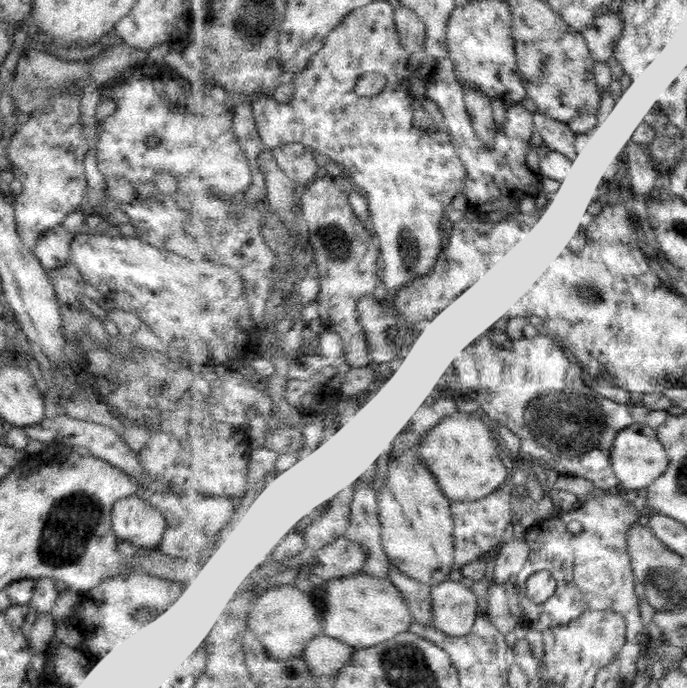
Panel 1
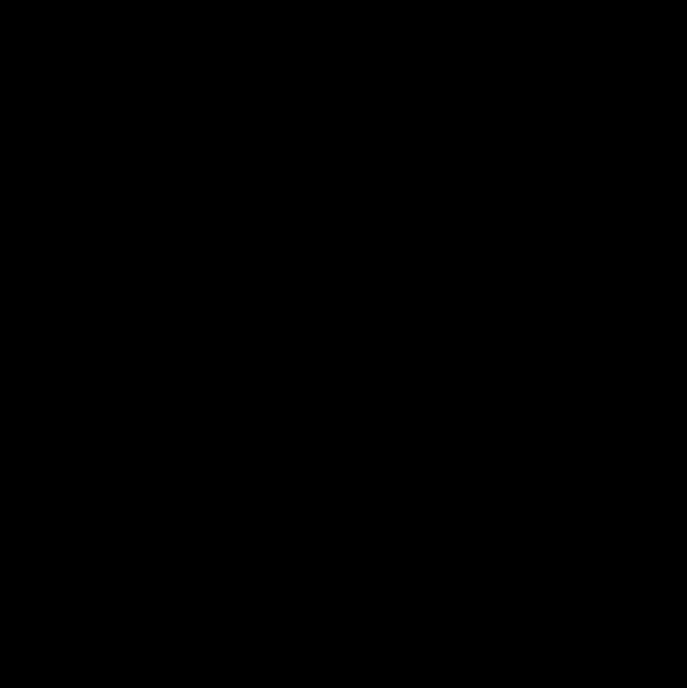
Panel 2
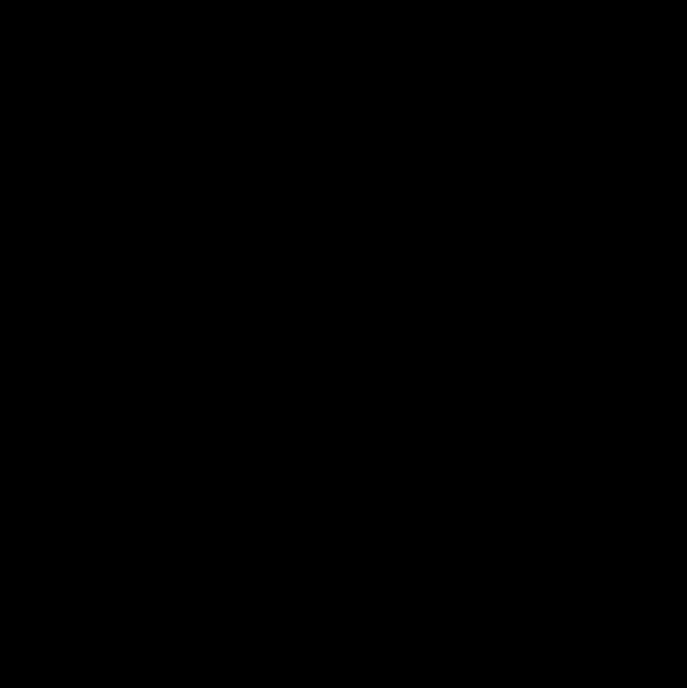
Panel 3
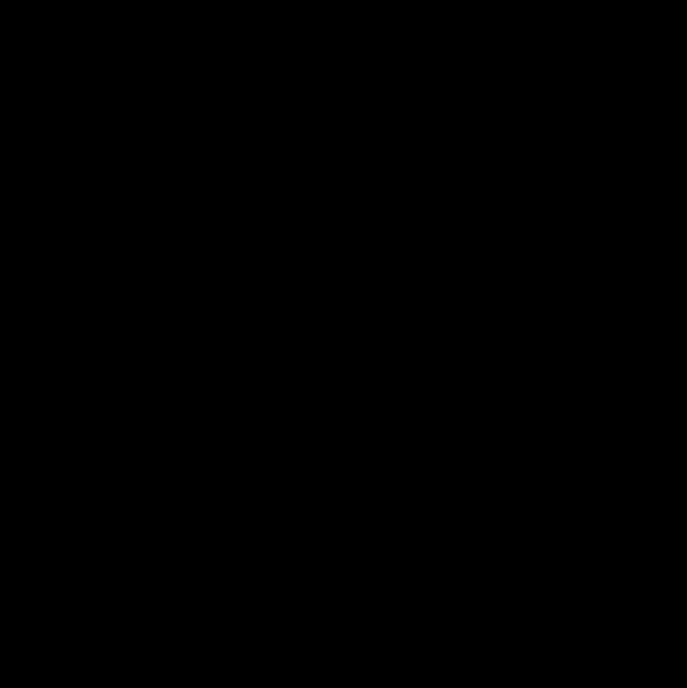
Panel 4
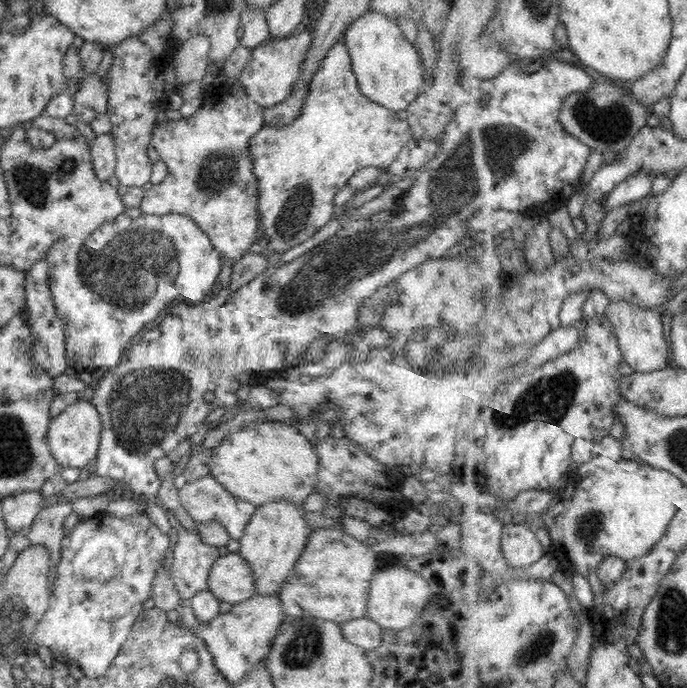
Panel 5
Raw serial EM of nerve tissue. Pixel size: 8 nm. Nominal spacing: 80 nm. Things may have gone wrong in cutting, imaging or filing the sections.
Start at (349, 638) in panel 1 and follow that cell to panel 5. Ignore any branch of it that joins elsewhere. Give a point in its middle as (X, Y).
(327, 586)

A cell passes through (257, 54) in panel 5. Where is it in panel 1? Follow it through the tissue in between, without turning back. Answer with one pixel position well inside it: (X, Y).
(408, 173)

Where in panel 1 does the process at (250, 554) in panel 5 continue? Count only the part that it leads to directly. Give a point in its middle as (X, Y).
(418, 516)

